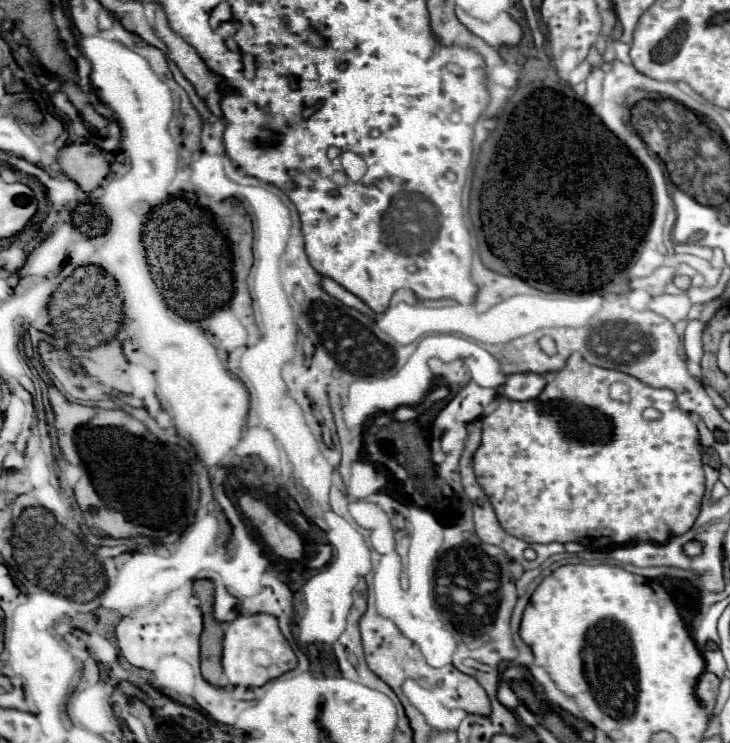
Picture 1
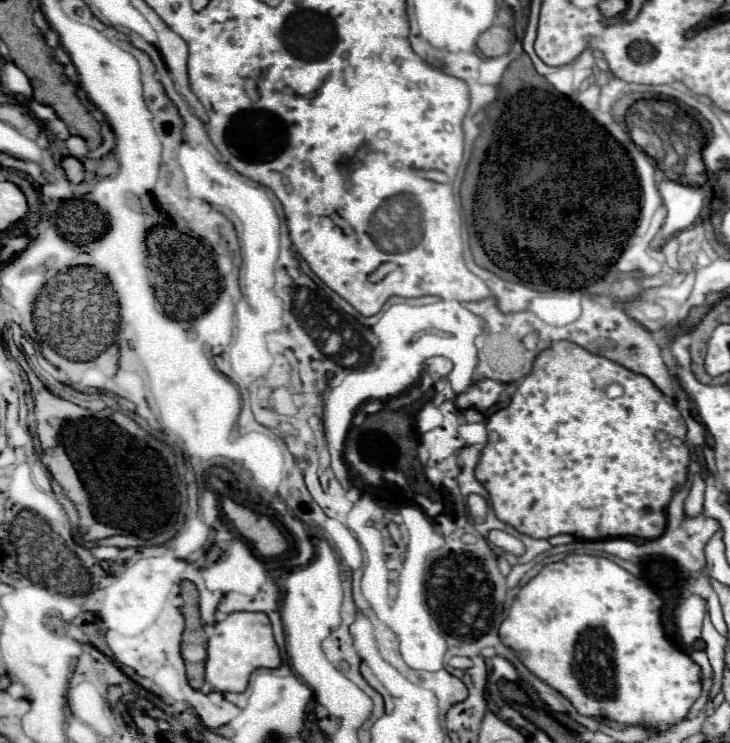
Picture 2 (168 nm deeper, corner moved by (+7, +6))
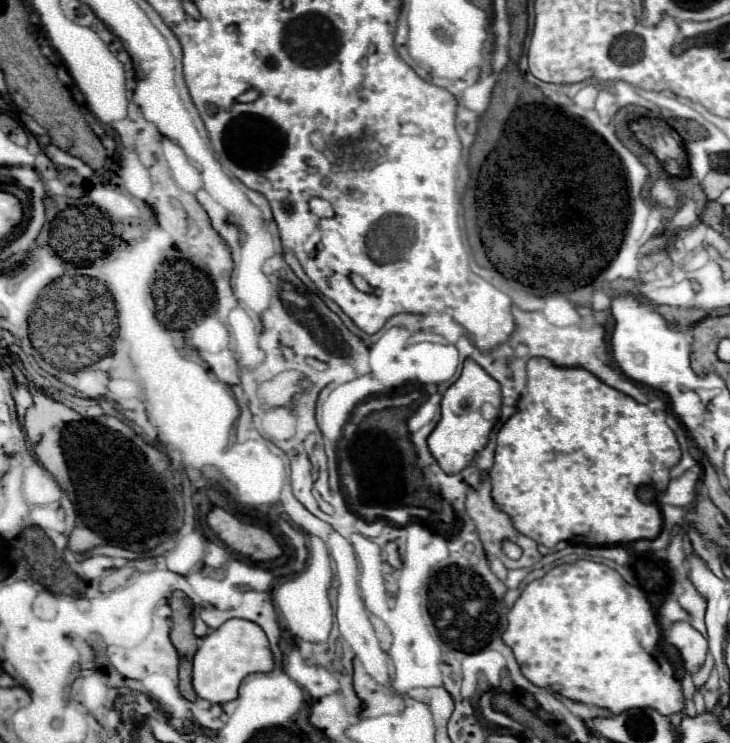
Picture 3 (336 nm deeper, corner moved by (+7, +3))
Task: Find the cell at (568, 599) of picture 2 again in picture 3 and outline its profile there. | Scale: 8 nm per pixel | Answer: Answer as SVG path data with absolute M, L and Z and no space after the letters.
M577 560L573 564L561 564L561 566L555 566L551 568L543 578L539 580L533 580L531 584L525 586L525 590L521 592L521 596L517 598L515 606L509 610L509 626L503 634L503 642L513 650L519 666L521 666L521 674L533 682L535 686L541 686L541 688L551 688L555 694L563 696L563 698L569 698L573 702L581 702L581 704L593 704L593 706L599 706L599 708L607 708L611 714L623 714L627 710L633 710L633 708L653 708L657 710L659 714L663 716L673 716L673 714L679 714L685 710L685 698L683 698L683 686L681 686L681 680L675 678L673 674L673 664L663 656L659 654L659 628L657 628L657 620L655 620L655 614L653 614L653 608L645 596L645 592L637 586L631 586L627 584L619 572L615 572L613 568L601 564L601 562L593 562L593 560Z

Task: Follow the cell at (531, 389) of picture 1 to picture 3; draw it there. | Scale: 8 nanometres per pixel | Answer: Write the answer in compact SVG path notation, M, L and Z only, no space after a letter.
M465 360L461 378L443 394L441 420L427 440L431 454L447 474L463 470L475 458L475 454L487 444L487 434L491 432L493 424L481 416L483 404L501 408L499 382L495 382L475 360Z

